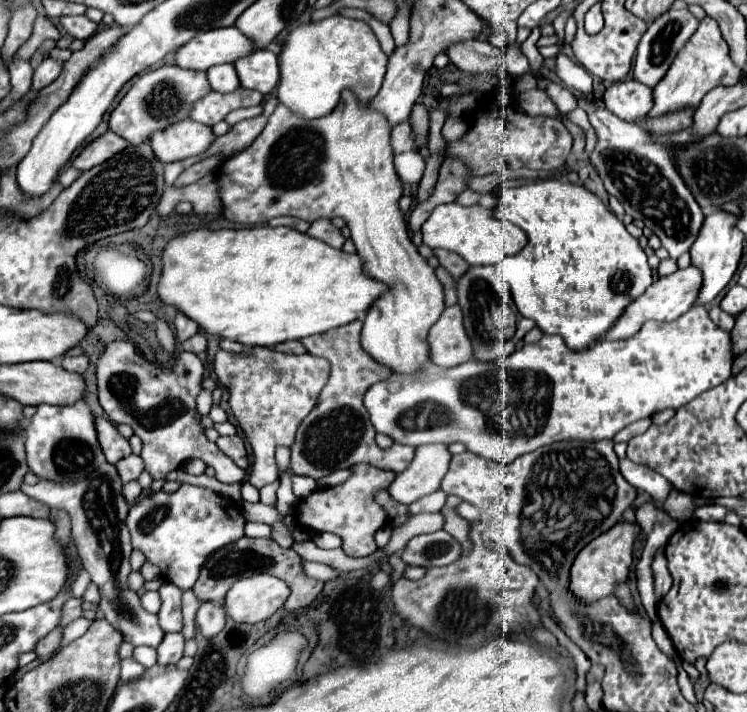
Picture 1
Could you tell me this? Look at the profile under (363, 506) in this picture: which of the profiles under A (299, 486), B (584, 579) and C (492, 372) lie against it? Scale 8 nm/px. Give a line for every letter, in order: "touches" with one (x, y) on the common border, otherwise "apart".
A: touches (308, 495)
B: apart
C: apart

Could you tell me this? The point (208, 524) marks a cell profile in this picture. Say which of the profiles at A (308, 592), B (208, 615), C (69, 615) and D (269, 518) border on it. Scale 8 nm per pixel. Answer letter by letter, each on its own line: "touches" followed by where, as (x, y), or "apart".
A: touches (213, 552)
B: apart
C: apart
D: touches (242, 513)

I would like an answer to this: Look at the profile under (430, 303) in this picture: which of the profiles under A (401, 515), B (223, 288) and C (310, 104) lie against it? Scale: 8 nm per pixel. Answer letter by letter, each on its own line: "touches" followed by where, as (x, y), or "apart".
A: apart
B: touches (376, 280)
C: touches (329, 112)

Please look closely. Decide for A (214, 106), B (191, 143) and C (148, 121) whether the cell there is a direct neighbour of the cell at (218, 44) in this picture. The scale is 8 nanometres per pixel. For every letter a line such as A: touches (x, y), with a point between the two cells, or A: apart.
A: apart
B: apart
C: touches (188, 68)

